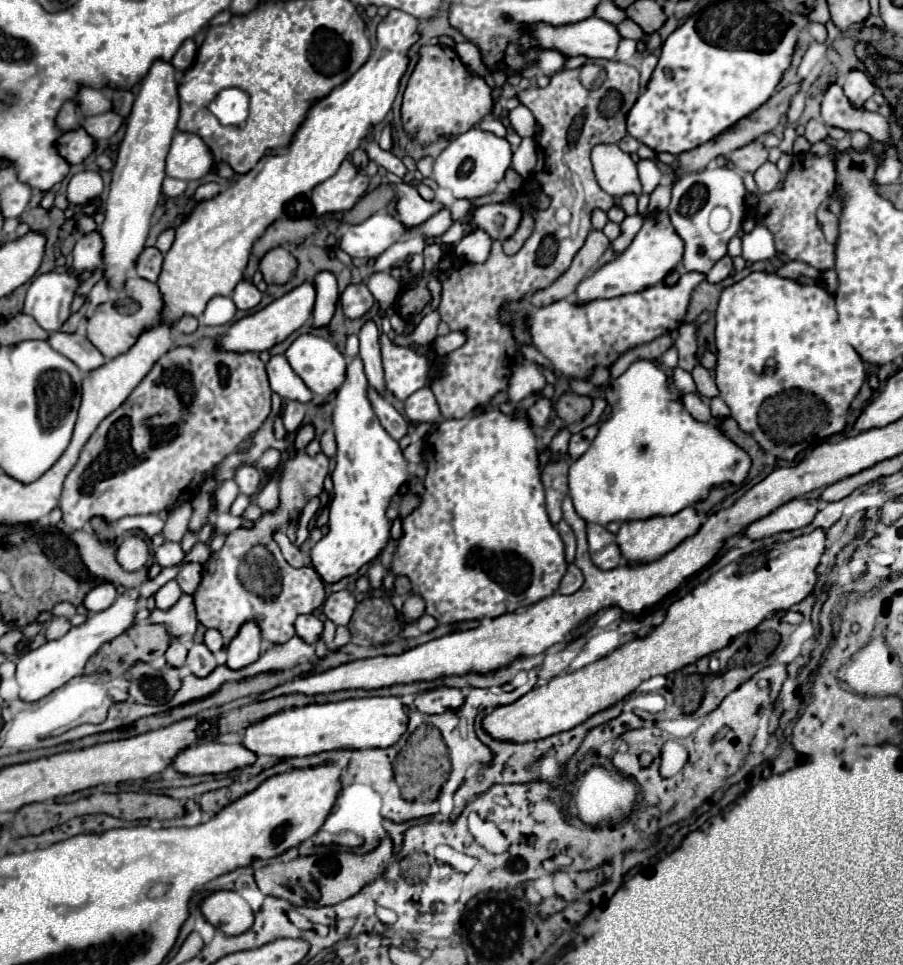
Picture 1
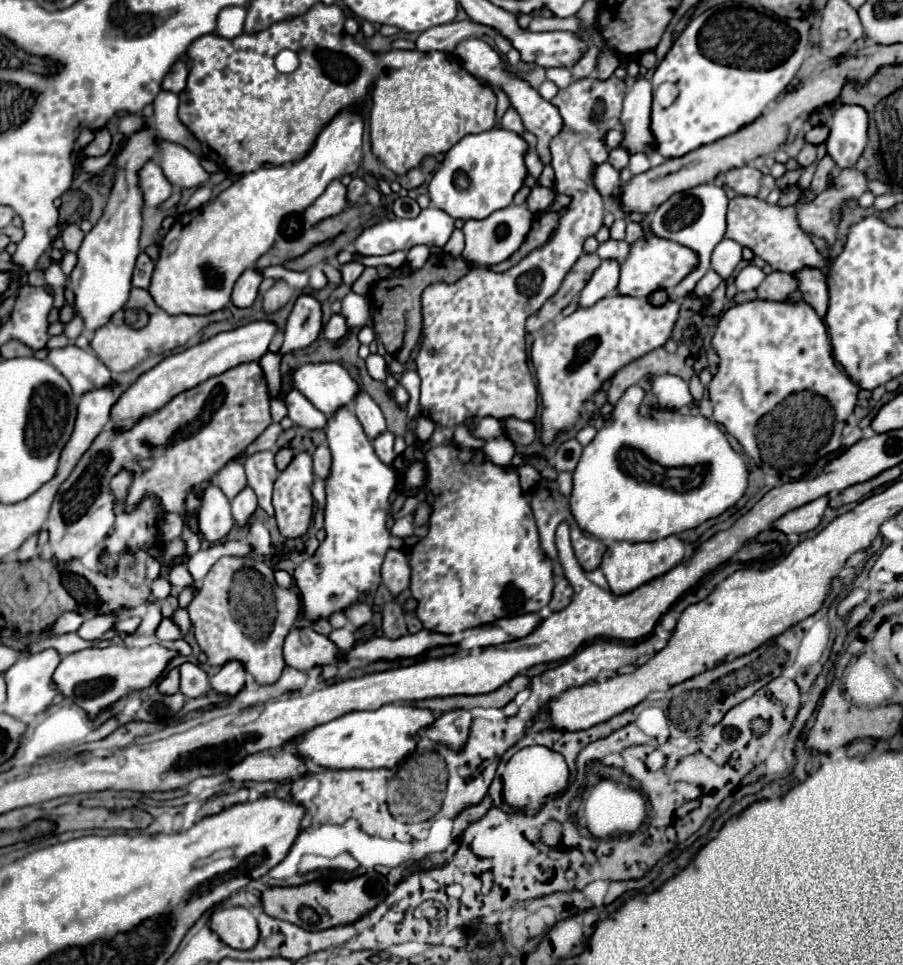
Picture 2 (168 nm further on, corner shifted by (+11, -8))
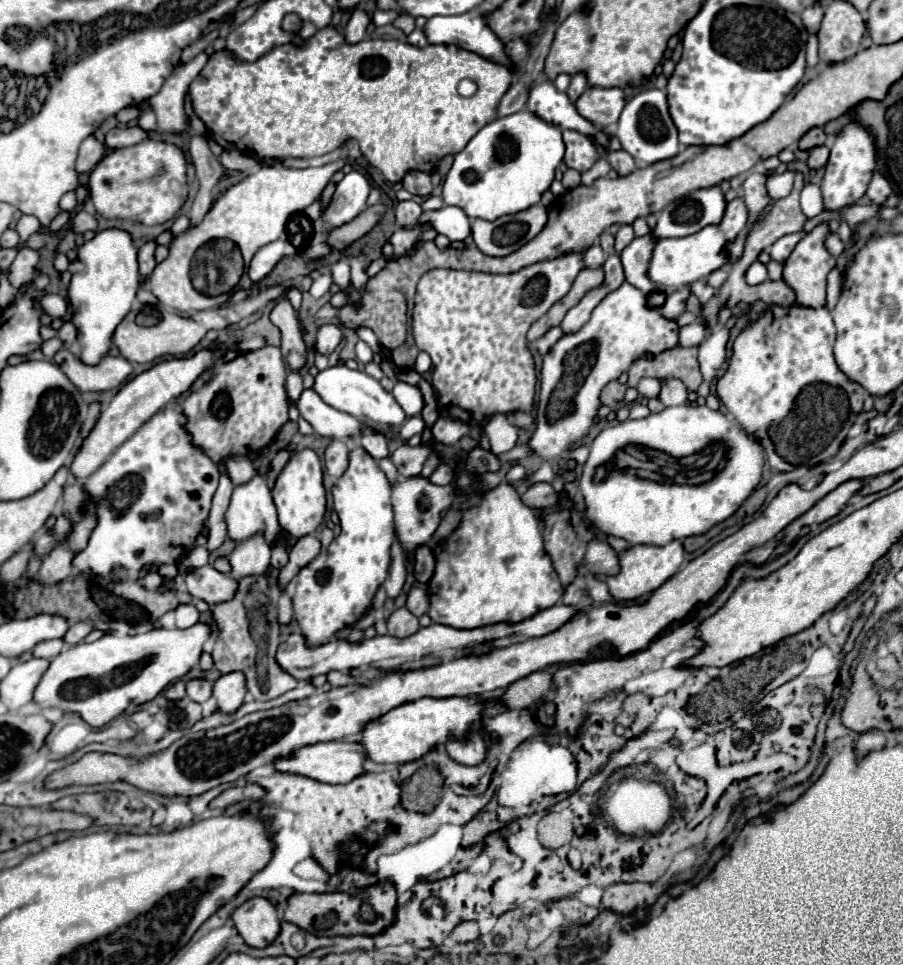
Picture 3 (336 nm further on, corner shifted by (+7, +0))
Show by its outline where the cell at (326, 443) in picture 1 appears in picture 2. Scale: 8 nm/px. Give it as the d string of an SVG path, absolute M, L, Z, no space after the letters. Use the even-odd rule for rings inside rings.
M319 444L317 450L313 452L313 472L315 476L325 480L329 476L329 468L331 468L331 452L327 444Z

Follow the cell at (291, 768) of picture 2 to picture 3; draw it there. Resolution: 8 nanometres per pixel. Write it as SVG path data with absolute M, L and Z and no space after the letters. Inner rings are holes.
M335 740L335 742L321 742L321 744L305 746L295 756L279 758L275 762L275 768L279 772L293 772L293 774L309 776L313 780L327 782L327 784L347 784L349 780L355 780L357 776L363 776L367 772L365 762L367 762L367 756L365 756L363 744L349 742L349 740Z

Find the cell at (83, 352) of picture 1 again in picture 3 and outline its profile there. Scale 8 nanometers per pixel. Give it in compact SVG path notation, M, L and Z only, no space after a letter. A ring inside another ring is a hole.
M61 348L53 358L59 368L73 380L81 392L111 390L121 386L133 372L133 366L123 356L105 356L97 366L83 364L75 354Z

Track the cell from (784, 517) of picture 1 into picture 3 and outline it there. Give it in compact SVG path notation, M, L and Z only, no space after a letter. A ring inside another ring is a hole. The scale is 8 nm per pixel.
M849 480L841 486L837 486L833 492L829 492L825 498L821 498L813 508L809 508L803 516L799 516L793 524L797 526L809 526L809 524L821 524L833 516L837 516L849 498L857 494L863 488L863 480Z

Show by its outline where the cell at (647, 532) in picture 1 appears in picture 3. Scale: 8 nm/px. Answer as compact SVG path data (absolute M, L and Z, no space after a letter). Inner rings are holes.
M673 540L667 546L631 546L627 552L619 554L621 572L617 576L609 576L605 582L615 600L625 600L625 602L635 600L639 596L655 592L661 584L665 584L669 576L679 572L683 560L685 560L685 550L679 540Z

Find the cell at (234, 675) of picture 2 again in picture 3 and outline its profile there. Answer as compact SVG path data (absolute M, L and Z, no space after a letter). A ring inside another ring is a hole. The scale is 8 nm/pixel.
M231 672L223 674L215 684L213 684L213 696L217 700L217 708L225 714L233 714L239 710L239 706L245 702L245 676L241 672Z

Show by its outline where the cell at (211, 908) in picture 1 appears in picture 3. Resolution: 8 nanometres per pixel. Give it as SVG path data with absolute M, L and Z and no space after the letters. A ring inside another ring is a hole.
M251 898L231 916L243 940L253 948L265 948L281 932L281 916L267 898Z

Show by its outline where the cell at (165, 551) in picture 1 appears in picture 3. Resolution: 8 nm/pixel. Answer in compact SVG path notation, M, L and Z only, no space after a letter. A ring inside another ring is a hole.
M203 566L187 574L187 590L193 598L205 600L209 606L227 602L237 592L237 580L229 574L217 572L213 566Z

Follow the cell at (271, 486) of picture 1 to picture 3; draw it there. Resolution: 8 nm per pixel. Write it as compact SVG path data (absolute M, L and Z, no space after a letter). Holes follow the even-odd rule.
M257 534L235 546L235 550L229 556L231 564L229 574L237 580L245 576L265 574L269 570L269 558L271 558L271 546L267 546L263 536Z

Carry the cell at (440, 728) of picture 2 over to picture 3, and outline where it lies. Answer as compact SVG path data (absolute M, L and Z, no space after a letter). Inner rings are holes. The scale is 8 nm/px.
M477 726L471 728L469 736L463 740L451 740L447 742L447 752L449 756L465 766L477 766L485 760L485 752L487 752L487 744L483 740L483 734Z

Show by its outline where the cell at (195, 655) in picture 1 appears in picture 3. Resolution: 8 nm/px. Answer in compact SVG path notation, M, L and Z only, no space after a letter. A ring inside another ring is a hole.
M191 680L187 682L187 696L193 700L193 702L207 702L211 698L211 690L213 690L213 684L207 682L207 680Z

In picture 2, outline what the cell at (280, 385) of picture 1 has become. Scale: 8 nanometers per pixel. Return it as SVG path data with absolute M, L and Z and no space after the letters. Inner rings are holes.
M291 388L285 398L283 398L285 406L287 406L287 416L297 424L297 426L305 426L305 428L323 428L325 426L325 414L319 412L299 390Z

